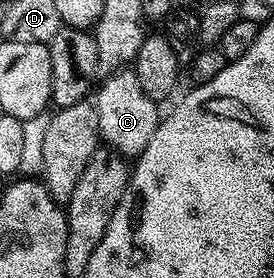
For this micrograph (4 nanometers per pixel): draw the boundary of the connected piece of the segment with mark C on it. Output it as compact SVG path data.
M120 70L102 77L94 93L93 103L102 143L115 149L124 158L138 158L145 146L149 146L149 138L153 138L157 130L161 111L159 112L160 105L150 100L145 90L141 90L141 82L137 82L135 71Z

